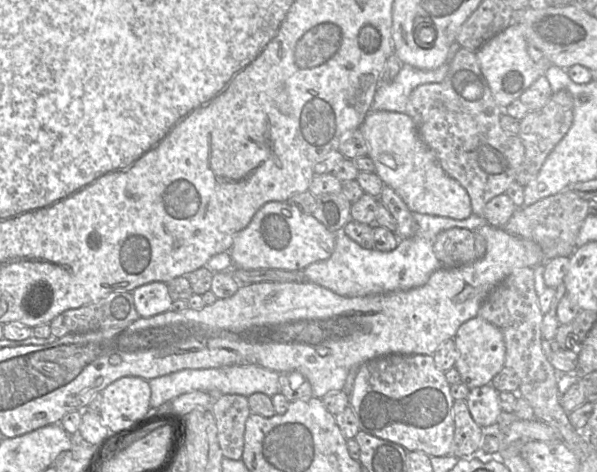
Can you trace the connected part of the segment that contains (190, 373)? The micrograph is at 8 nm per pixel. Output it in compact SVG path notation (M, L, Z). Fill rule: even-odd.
M231 365L219 368L184 369L149 380L149 386L151 388L150 407L159 407L163 403L172 402L178 396L192 391L209 392L213 395L213 401L217 395L227 394L239 394L249 397L254 393L263 393L273 397L280 393L279 376L280 373L259 365Z

